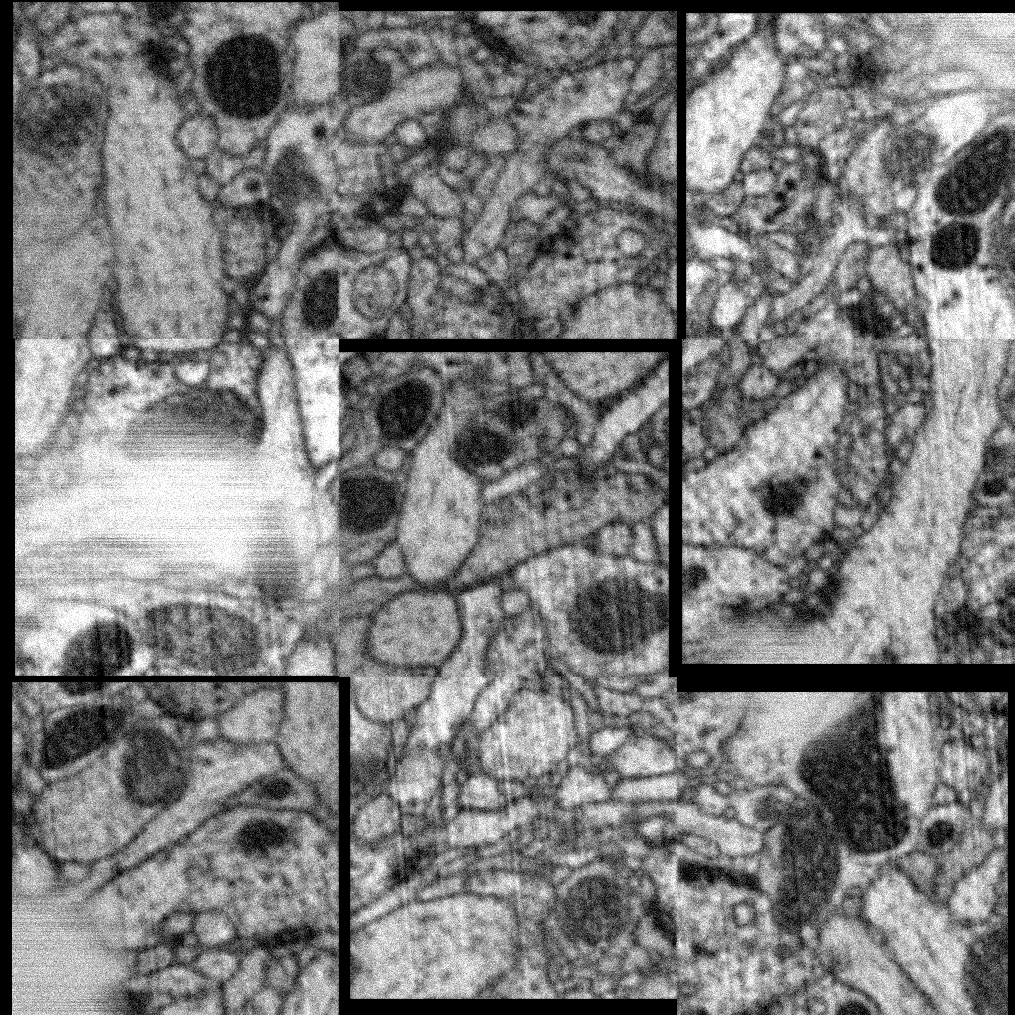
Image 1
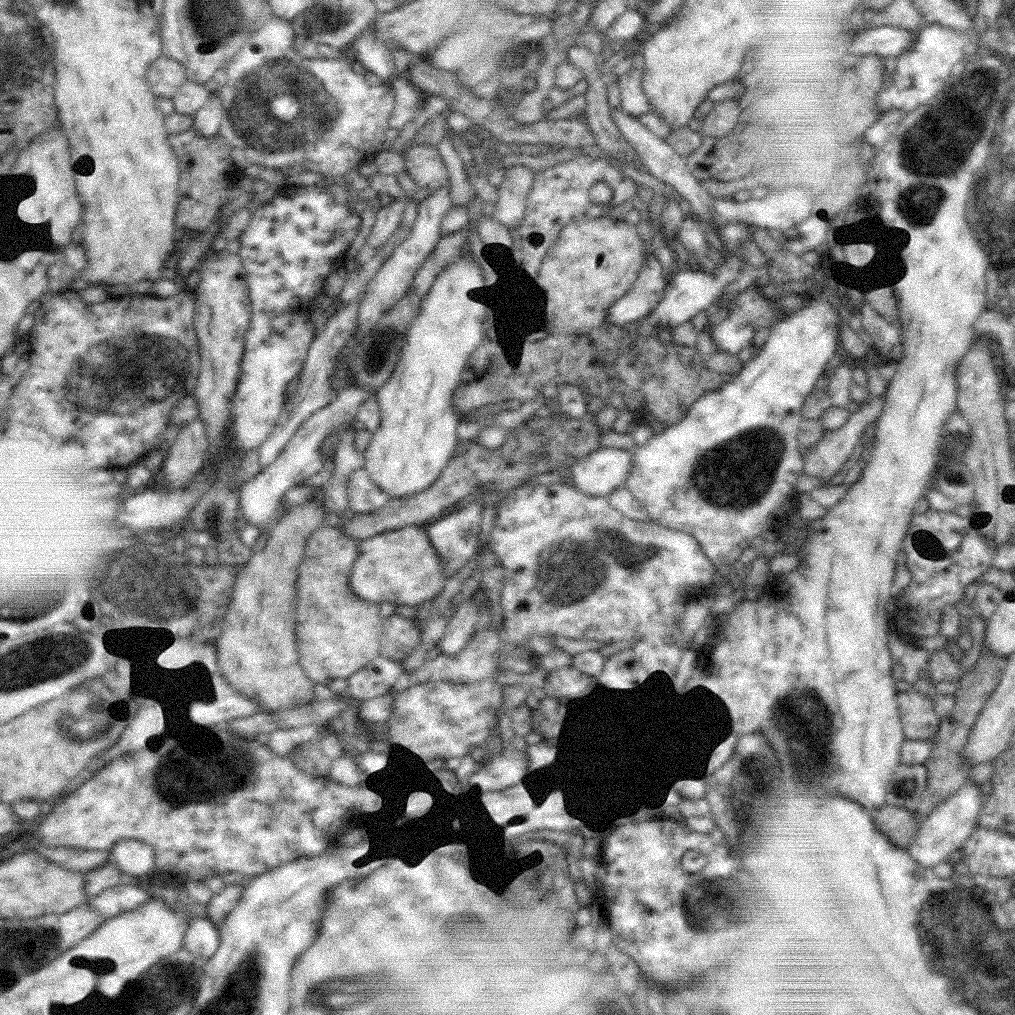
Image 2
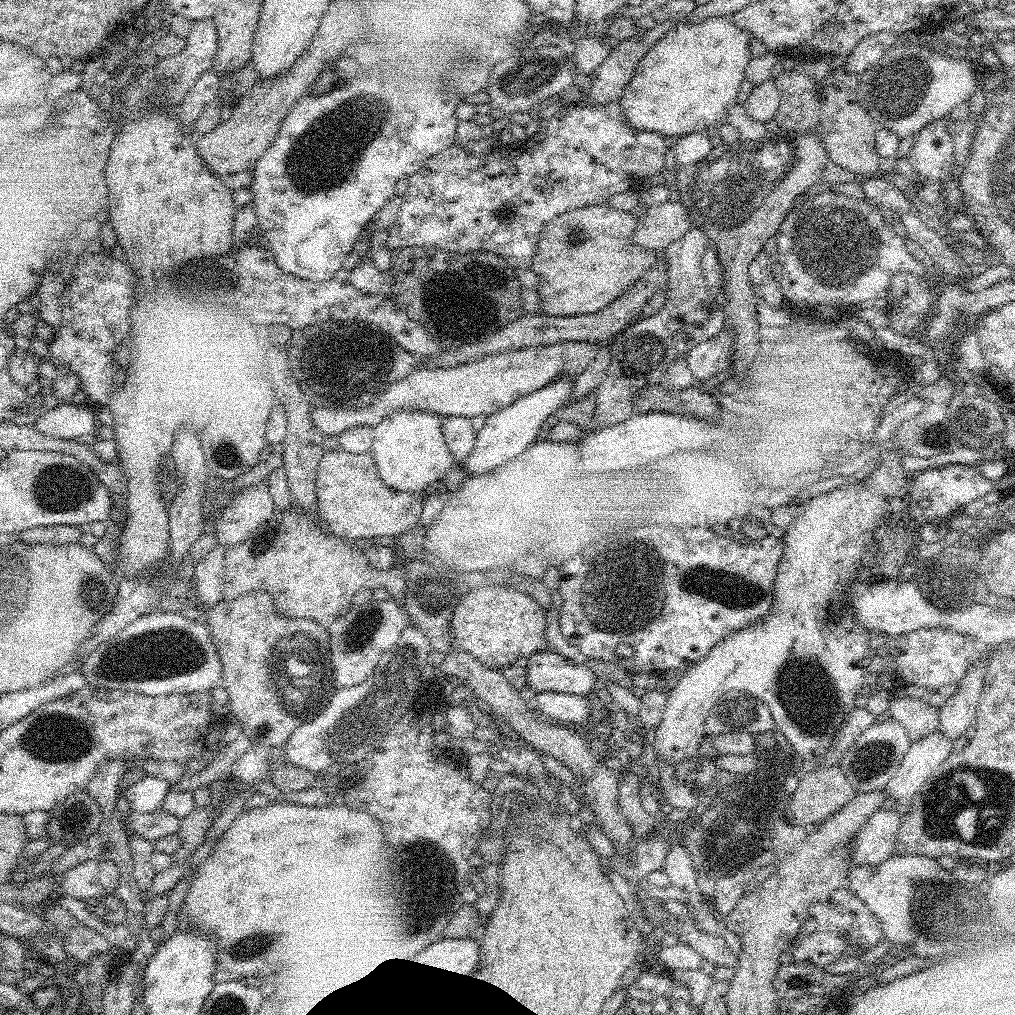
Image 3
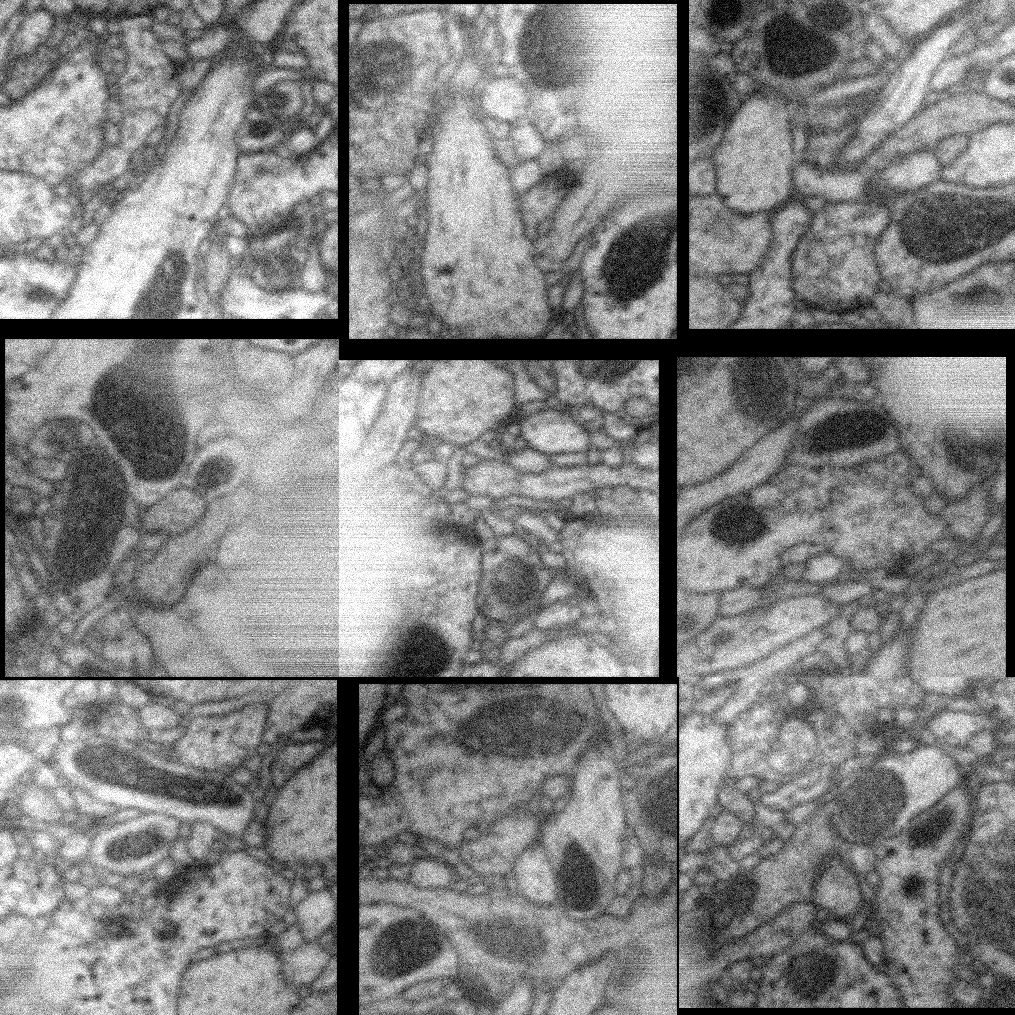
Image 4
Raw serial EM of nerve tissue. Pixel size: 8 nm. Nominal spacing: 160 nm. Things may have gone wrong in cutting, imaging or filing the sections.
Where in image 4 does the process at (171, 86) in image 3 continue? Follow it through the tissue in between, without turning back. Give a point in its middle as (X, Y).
(529, 142)

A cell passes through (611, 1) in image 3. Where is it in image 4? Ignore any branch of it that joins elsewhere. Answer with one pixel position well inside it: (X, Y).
(211, 742)

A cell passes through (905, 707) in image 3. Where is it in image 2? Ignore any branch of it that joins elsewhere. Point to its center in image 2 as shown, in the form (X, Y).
(919, 719)

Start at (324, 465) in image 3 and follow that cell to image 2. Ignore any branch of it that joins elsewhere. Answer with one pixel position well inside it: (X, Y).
(403, 567)

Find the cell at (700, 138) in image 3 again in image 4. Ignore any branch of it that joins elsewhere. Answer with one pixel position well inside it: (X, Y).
(316, 912)

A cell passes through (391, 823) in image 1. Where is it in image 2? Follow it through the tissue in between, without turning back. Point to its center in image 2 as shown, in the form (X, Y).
(308, 757)

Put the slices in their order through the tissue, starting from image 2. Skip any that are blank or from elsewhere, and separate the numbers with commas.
2, 1, 4, 3

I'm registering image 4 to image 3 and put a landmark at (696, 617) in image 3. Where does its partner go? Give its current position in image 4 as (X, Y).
(26, 346)

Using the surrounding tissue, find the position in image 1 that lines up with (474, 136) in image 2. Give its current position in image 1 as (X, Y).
(501, 192)

